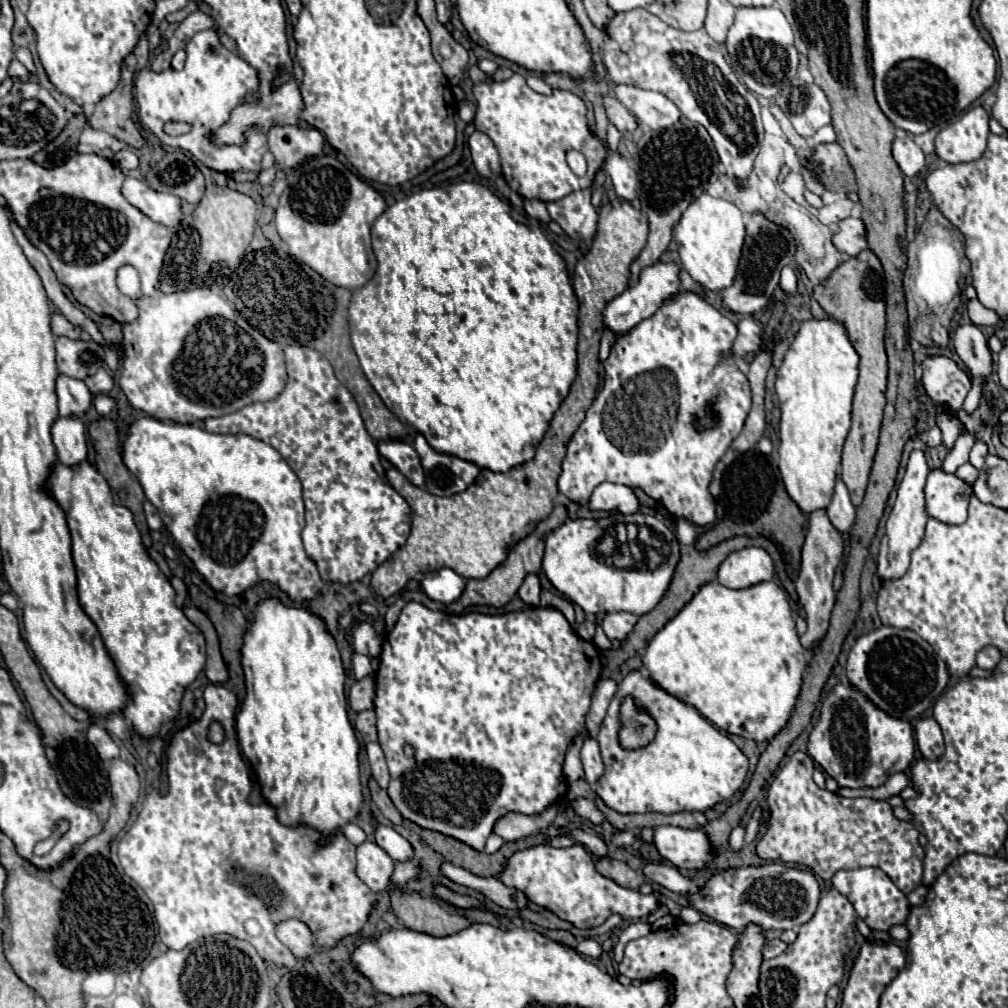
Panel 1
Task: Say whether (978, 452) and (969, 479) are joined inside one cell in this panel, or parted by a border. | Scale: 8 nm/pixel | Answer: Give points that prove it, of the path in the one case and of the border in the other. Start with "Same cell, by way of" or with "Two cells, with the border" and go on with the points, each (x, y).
Two cells, with the border (969, 460), (970, 463), (972, 463), (972, 465), (974, 465), (974, 467), (976, 467), (976, 469), (980, 471)

